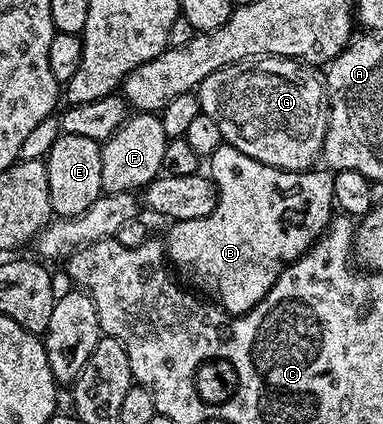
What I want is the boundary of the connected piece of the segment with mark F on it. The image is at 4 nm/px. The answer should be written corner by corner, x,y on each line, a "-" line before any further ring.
141,112
129,115
124,123
110,139
103,141
100,153
102,154
102,186
104,192
136,192
148,187
151,180
156,179
162,172
162,154
166,154
166,146
170,137
166,130
162,130
159,115
151,112

